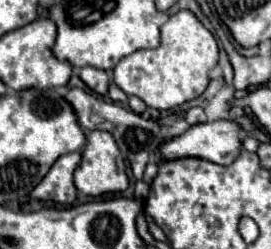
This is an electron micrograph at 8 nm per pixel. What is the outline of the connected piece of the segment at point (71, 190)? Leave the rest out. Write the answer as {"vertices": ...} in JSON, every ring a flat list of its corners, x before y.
{"vertices":[[81,152,63,154,47,172,47,176,33,188,29,194,33,200,41,202,57,202,63,206,71,206,75,202,77,190,73,184,73,172,81,164]]}

